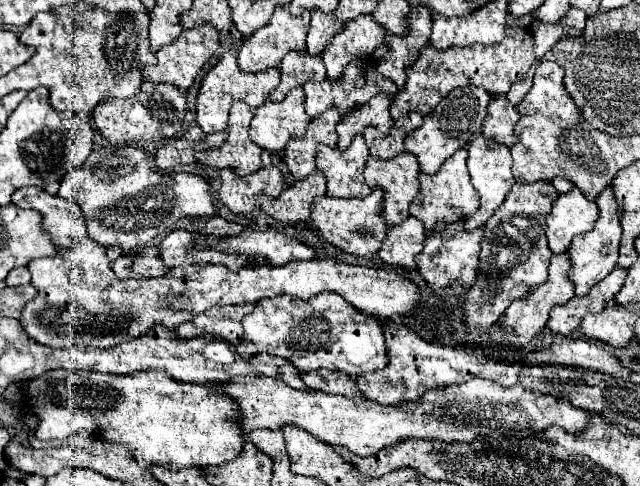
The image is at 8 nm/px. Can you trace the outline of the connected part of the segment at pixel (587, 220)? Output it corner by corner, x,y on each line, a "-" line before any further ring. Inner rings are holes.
577,188
569,194
557,196
553,210
545,216
547,244
553,254
561,254
569,248
571,238
593,230
599,216
595,202
589,202

